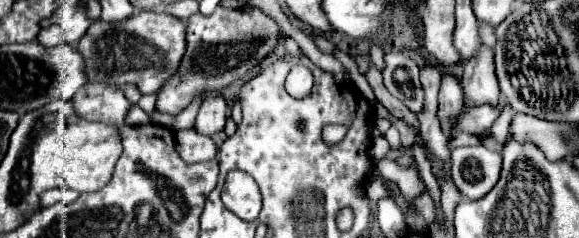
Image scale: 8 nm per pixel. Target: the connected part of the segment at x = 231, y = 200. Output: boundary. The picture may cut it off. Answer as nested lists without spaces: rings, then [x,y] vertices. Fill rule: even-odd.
[[[240,170],[228,172],[228,178],[222,190],[222,200],[228,210],[232,210],[243,220],[258,218],[258,212],[262,206],[258,184],[250,174]]]

